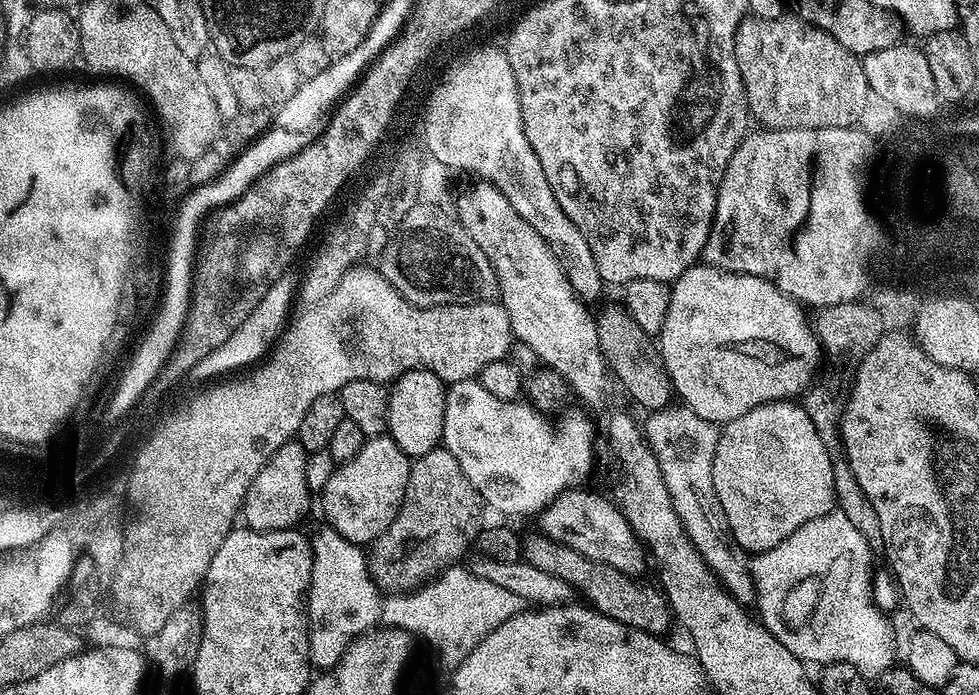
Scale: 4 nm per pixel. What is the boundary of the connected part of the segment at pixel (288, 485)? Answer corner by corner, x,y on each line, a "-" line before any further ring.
293,438
278,446
274,454
258,470
248,493
244,495
242,520
255,532
273,532
283,528
296,528
308,508
310,493
306,486
306,462
308,453
300,441

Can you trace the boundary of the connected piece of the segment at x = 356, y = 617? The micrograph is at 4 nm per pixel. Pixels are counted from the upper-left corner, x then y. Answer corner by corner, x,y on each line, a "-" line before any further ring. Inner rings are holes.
331,526
323,527
310,536
312,577
306,597
308,654
317,669
332,670
348,647
381,623
382,592
372,575
365,549
342,538

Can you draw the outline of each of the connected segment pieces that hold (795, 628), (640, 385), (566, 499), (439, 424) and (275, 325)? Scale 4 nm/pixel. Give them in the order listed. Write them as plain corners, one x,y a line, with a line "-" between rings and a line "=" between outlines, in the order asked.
833,510
798,526
790,538
769,552
751,557
756,587
755,611
770,634
774,634
774,638
778,638
790,654
815,666
846,662
866,678
878,678
897,663
896,636
892,633
892,624
872,601
874,567
871,551
873,549
868,539
850,523
850,518
839,510
=
627,310
612,312
604,318
597,317
596,329
598,342
604,352
604,360
608,363
608,371
622,387
628,391
628,396
640,408
645,408
645,413
651,414
669,407
674,400
672,379
668,376
666,366
660,357
657,341
630,318
=
577,486
560,492
551,502
545,504
538,513
539,531
559,544
586,554
594,562
614,566
628,576
639,577
646,564
646,554
642,545
632,533
632,527
626,522
620,509
607,495
599,496
596,492
587,492
587,487
=
415,368
396,377
388,394
388,430
396,445
410,458
441,447
444,439
446,385
425,368
=
281,273
279,279
268,288
258,306
247,316
246,321
242,322
242,326
230,338
222,342
218,346
218,349
212,351
210,354
206,354
206,357
202,358
202,361
191,368
189,372
191,377
216,376
212,378
218,378
221,377
218,375
236,370
242,366
252,363
252,365
255,365
267,355
267,352
271,349
271,346
275,343
275,340
279,337
280,332
283,331
287,323
288,317
286,318
286,314
288,308
292,302
292,298
293,300
295,299
299,289
299,275
296,276
290,273

